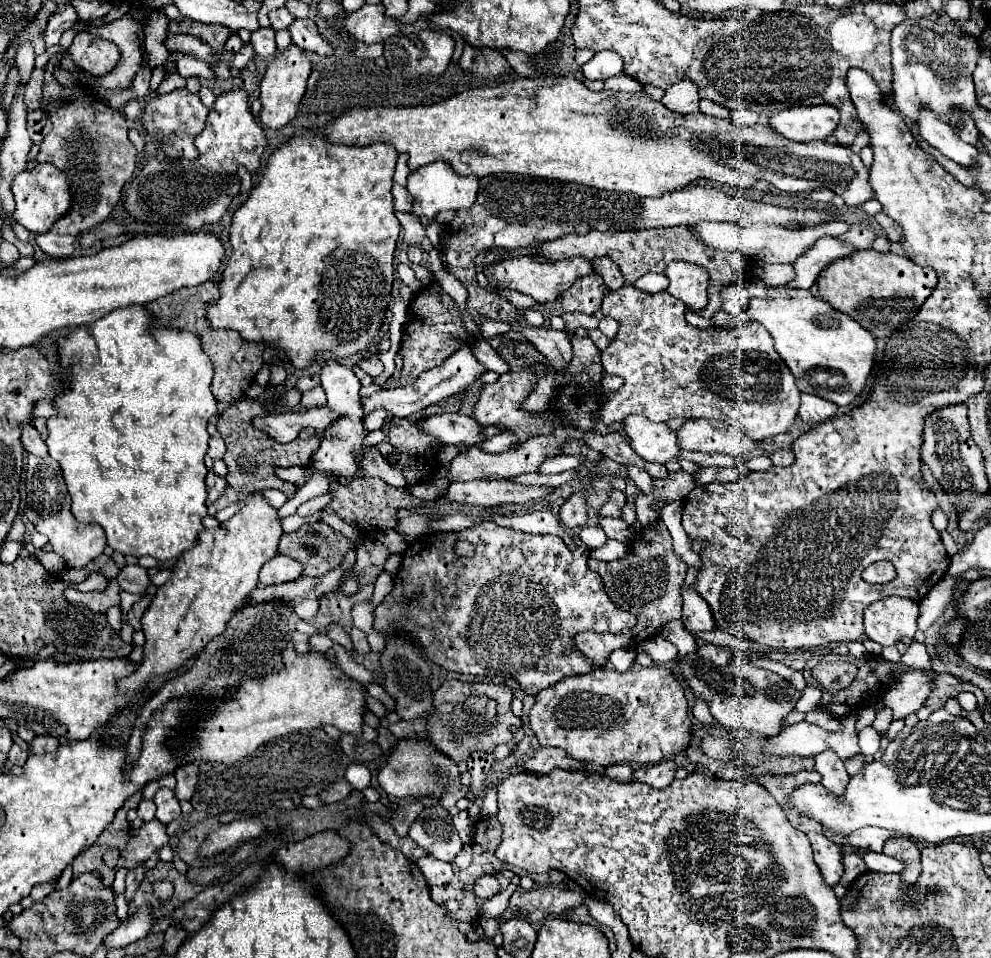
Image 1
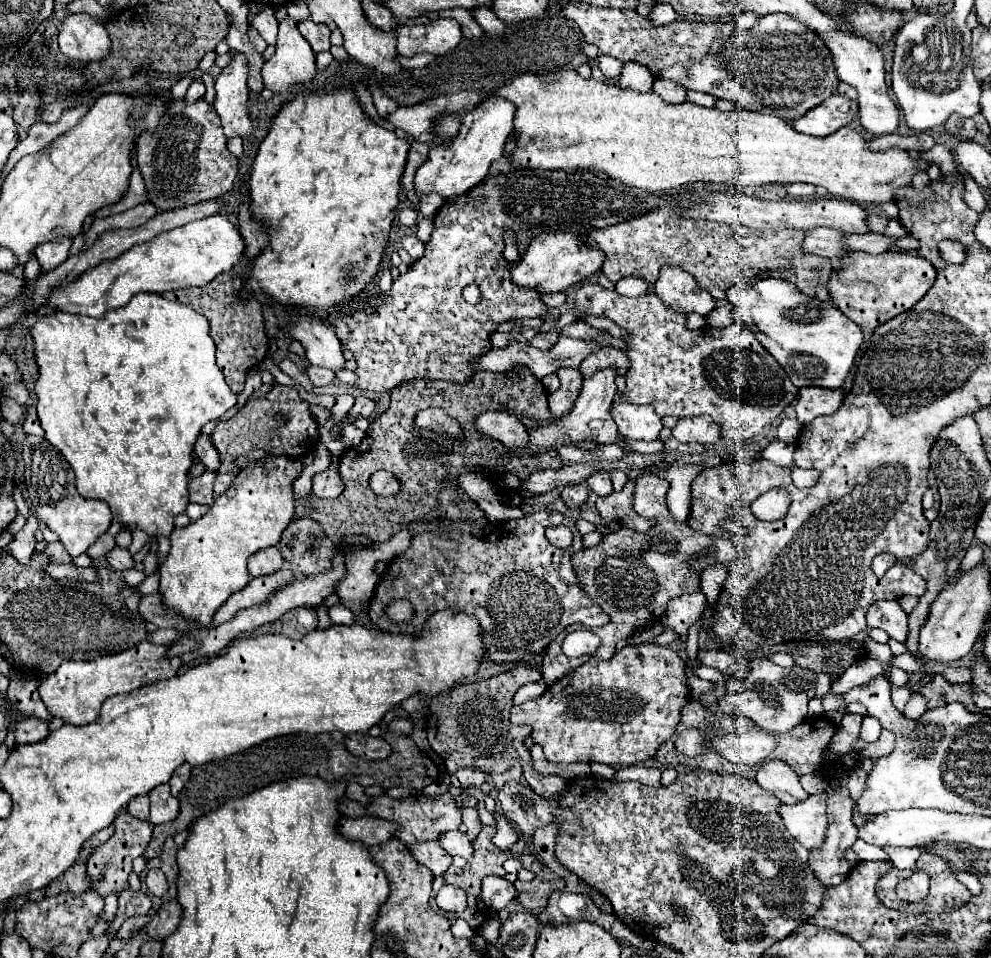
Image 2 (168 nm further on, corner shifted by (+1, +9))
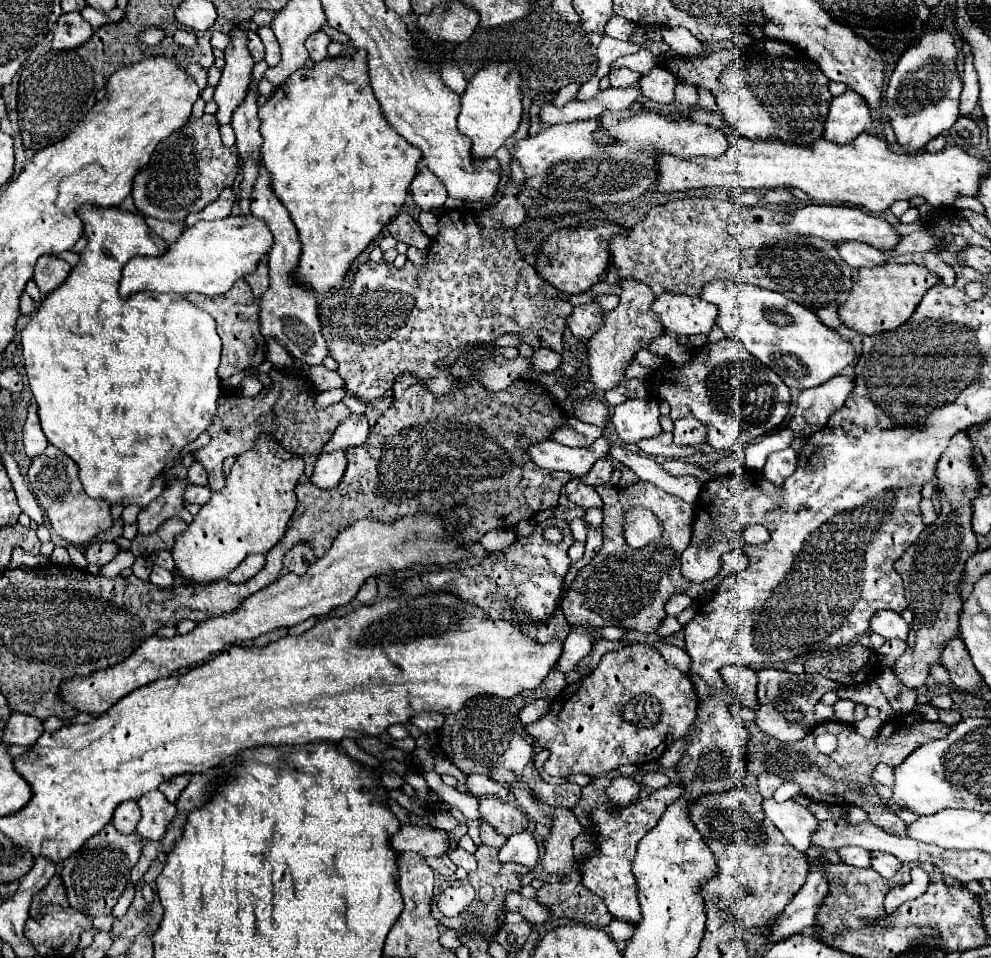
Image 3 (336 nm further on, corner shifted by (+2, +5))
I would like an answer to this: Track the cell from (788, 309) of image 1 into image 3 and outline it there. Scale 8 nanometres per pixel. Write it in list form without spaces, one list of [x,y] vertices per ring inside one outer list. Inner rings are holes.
[[[713,281],[705,283],[699,299],[717,305],[717,325],[723,329],[727,339],[737,341],[763,365],[779,373],[779,377],[791,389],[803,391],[817,387],[829,381],[833,375],[839,375],[855,357],[853,345],[847,339],[825,327],[813,311],[789,301],[781,293],[745,283]]]

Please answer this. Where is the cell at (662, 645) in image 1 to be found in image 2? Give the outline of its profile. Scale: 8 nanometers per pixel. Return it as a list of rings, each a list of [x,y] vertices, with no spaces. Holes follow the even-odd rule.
[[[702,591],[682,595],[672,599],[662,615],[661,622],[678,633],[678,637],[688,635],[688,629],[700,619],[706,607],[706,597]]]

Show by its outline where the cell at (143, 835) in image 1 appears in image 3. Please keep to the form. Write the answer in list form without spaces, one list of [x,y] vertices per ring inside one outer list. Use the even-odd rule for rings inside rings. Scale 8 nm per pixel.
[[[109,823],[97,835],[93,835],[79,851],[75,851],[69,859],[59,863],[59,877],[63,879],[69,905],[85,915],[109,915],[113,905],[121,897],[127,887],[127,875],[141,855],[141,837],[121,835]]]

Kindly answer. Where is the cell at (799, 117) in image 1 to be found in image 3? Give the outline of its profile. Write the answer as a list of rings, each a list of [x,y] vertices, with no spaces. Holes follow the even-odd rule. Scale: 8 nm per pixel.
[[[847,91],[833,97],[825,121],[825,139],[833,143],[851,143],[857,135],[871,129],[871,109],[861,95]]]

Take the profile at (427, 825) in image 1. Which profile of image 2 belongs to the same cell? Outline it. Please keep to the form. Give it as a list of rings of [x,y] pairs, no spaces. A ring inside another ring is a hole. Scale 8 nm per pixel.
[[[458,829],[450,831],[450,833],[442,833],[438,843],[446,849],[448,855],[460,855],[464,859],[468,859],[472,855],[472,843],[470,843],[470,839],[466,837],[466,833],[460,833]]]

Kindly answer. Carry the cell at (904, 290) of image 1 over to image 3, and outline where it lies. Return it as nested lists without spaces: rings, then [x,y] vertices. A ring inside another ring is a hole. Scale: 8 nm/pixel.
[[[887,263],[877,269],[875,267],[857,269],[853,273],[851,295],[849,295],[847,303],[839,307],[841,323],[847,325],[849,329],[859,331],[861,335],[879,335],[883,331],[897,329],[913,315],[913,311],[921,303],[923,295],[937,283],[941,283],[941,277],[917,263],[911,263],[911,265]]]

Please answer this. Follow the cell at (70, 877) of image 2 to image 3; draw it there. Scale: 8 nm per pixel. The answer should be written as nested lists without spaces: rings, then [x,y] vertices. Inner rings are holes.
[[[55,875],[51,879],[51,883],[43,891],[39,891],[37,895],[33,895],[33,901],[29,905],[29,915],[37,915],[39,909],[45,907],[47,903],[69,907],[69,903],[65,903],[65,889],[61,887],[61,877],[59,875]]]

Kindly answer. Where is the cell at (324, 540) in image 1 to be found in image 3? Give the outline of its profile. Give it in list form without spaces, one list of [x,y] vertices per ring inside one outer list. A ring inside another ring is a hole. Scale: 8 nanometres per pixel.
[[[297,545],[293,549],[287,551],[285,559],[283,559],[283,565],[291,571],[291,573],[297,573],[297,575],[303,575],[307,571],[307,567],[315,561],[315,555],[309,547],[305,545]]]

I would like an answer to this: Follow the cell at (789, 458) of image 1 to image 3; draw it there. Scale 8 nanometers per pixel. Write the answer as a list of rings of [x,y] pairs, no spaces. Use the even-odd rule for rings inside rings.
[[[789,447],[783,451],[775,451],[767,457],[763,467],[763,477],[773,485],[781,485],[797,467],[797,453]]]

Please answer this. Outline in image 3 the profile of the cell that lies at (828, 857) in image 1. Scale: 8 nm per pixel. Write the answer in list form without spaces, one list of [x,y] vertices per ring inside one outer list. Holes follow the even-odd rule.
[[[765,799],[763,811],[797,851],[809,849],[809,839],[817,827],[817,819],[809,813],[807,807],[793,799],[783,803],[777,803],[775,799]]]

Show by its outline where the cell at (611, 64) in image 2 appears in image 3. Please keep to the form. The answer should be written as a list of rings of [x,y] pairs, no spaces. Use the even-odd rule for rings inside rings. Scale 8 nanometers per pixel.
[[[615,69],[609,75],[609,83],[613,87],[629,87],[629,85],[635,85],[639,77],[641,75],[635,73],[635,71],[631,71],[631,69]]]

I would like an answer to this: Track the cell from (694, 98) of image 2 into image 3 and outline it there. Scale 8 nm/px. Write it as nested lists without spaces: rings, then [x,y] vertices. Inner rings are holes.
[[[679,81],[675,85],[675,97],[683,105],[697,105],[697,89],[687,81]]]

